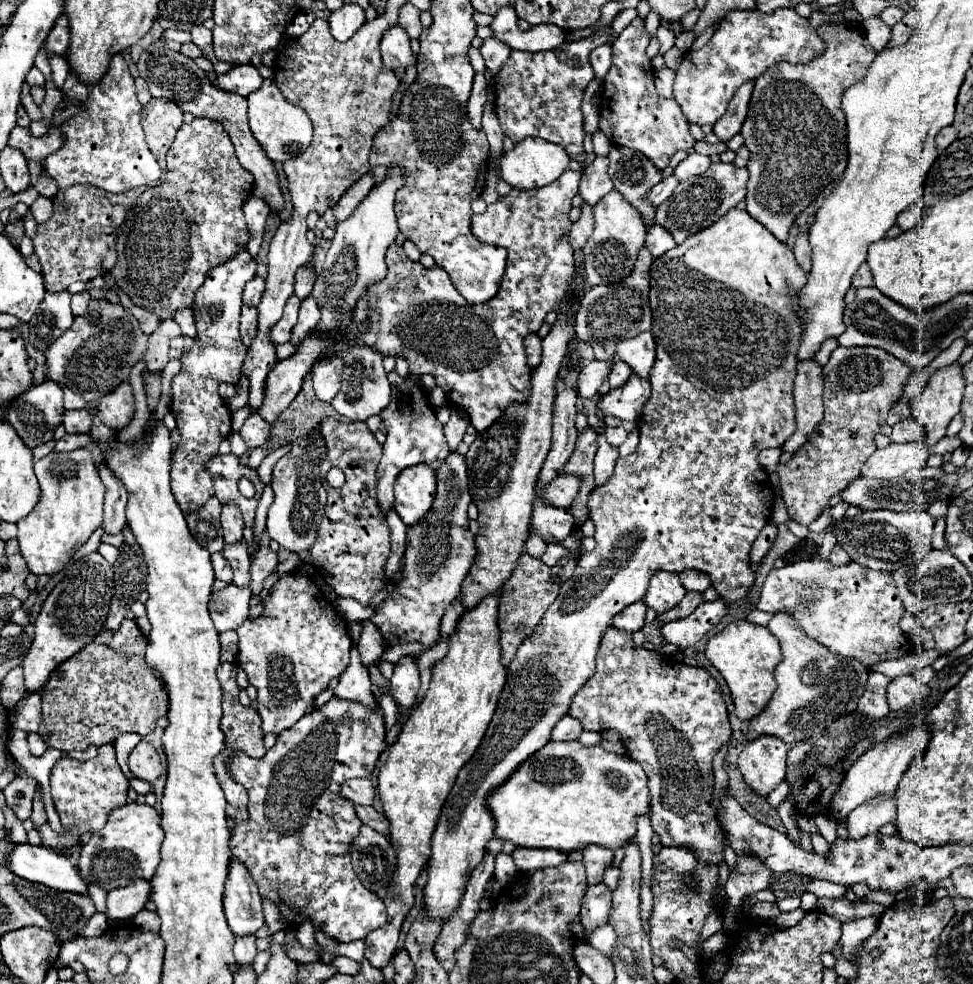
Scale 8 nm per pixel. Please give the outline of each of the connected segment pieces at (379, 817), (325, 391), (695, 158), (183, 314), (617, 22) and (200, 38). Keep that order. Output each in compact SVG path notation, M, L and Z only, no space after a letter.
M354 806L354 810L356 810L356 816L362 820L364 826L370 826L376 832L388 836L388 822L386 822L384 814L376 812L372 806Z
M330 356L312 370L312 380L314 380L314 390L316 396L324 402L330 402L338 390L340 390L340 380L342 380L342 368L344 362L338 356Z
M692 152L684 162L680 162L680 164L676 166L674 176L680 178L680 182L682 182L682 180L686 180L686 178L690 178L690 176L700 176L700 174L704 174L704 172L710 168L710 164L712 164L712 162L710 162L708 156L702 156L702 154Z
M178 308L174 314L174 320L180 324L182 332L190 338L196 338L196 330L194 330L194 314L190 308Z
M626 9L617 14L611 23L611 28L614 30L614 36L610 40L609 44L619 36L620 32L630 24L630 22L637 17L637 9Z
M194 26L194 28L190 30L190 34L192 34L192 42L202 48L202 52L206 54L206 58L208 58L212 64L218 66L220 62L212 58L212 56L214 56L214 54L212 54L212 32L210 32L206 26Z

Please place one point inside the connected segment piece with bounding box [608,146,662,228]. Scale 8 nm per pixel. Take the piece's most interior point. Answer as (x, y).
(633, 174)

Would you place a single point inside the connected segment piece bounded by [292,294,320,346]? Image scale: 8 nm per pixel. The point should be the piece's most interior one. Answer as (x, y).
(309, 312)

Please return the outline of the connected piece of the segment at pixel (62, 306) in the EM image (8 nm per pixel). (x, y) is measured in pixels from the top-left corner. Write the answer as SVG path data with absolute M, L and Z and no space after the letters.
M46 292L42 304L38 306L34 318L30 320L30 340L34 348L46 350L54 338L68 330L74 322L70 310L70 294L64 292Z

